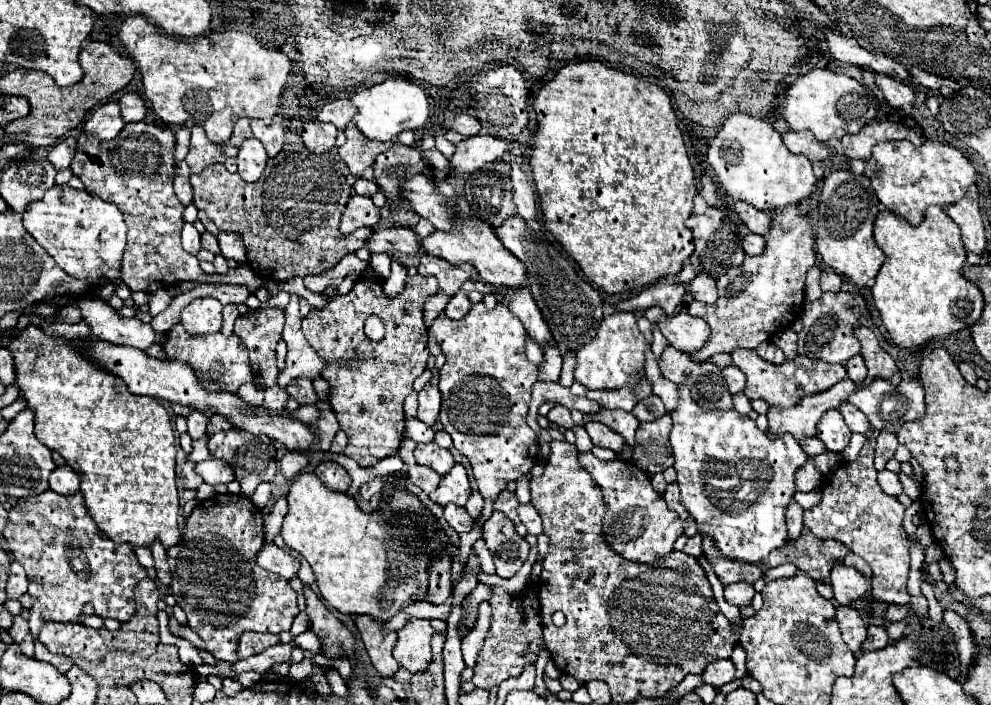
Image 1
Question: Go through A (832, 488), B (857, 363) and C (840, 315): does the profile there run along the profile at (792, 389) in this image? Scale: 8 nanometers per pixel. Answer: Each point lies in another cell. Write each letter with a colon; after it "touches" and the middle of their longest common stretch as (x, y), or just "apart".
A: apart
B: touches (846, 371)
C: touches (820, 358)

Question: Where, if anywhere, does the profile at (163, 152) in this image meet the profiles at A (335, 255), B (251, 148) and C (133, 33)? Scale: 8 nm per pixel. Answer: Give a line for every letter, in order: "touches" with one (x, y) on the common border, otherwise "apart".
A: touches (255, 272)
B: apart
C: touches (165, 124)

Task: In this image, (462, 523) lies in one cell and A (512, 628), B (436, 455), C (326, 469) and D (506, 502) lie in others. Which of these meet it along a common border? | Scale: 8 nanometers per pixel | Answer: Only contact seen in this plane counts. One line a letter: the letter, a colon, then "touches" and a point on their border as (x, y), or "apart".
A: apart
B: apart
C: apart
D: apart

